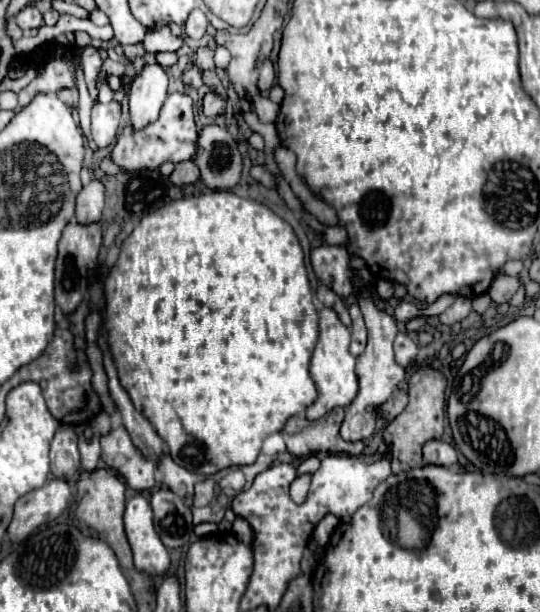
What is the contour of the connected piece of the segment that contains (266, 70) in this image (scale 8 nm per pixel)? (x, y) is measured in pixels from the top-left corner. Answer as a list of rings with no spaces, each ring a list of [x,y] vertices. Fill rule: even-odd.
[[[267,59],[267,61],[263,63],[263,67],[261,67],[261,75],[259,75],[259,83],[257,83],[259,91],[269,91],[271,85],[273,85],[273,81],[275,81],[273,63],[271,63],[271,59]]]

